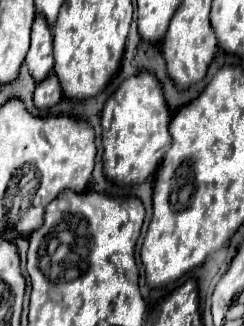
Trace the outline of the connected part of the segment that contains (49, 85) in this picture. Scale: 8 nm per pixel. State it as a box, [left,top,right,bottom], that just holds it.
[34,74,62,108]

